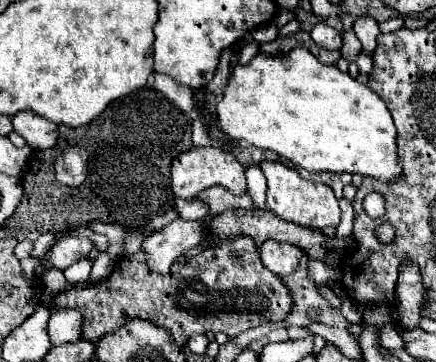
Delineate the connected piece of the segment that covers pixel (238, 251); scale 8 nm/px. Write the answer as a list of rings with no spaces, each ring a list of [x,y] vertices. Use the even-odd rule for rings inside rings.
[[[239,237],[235,241],[223,241],[217,247],[211,247],[197,257],[189,259],[185,265],[171,265],[171,271],[167,275],[149,273],[143,263],[143,253],[133,253],[121,257],[109,279],[99,281],[95,285],[77,285],[69,287],[63,293],[55,295],[55,307],[57,309],[77,309],[83,315],[83,331],[81,337],[95,343],[99,335],[107,335],[107,331],[115,331],[115,327],[121,327],[131,317],[141,317],[145,321],[151,321],[157,327],[167,329],[175,343],[185,345],[189,337],[199,333],[219,333],[223,331],[227,337],[237,337],[249,327],[257,327],[263,323],[277,323],[283,321],[289,313],[293,303],[293,297],[289,289],[283,285],[283,281],[277,275],[271,275],[261,265],[261,259],[257,255],[257,245],[251,241],[251,237]]]

